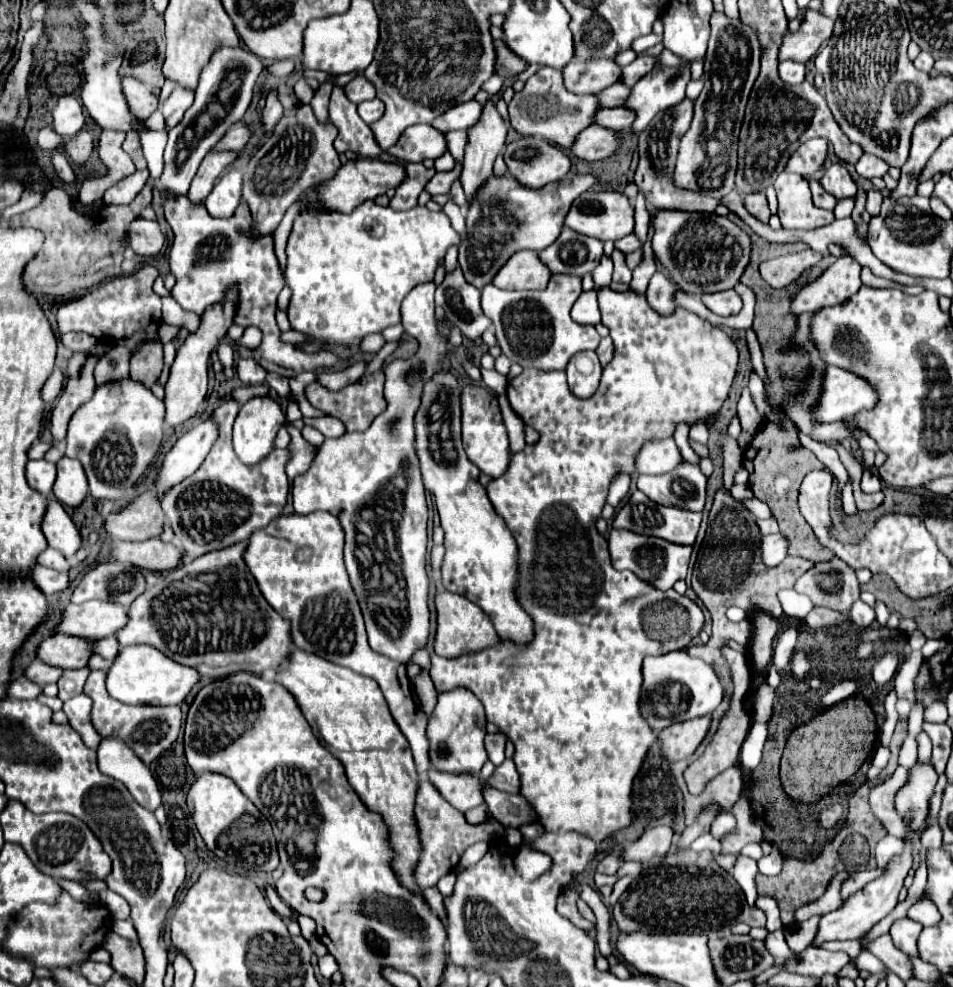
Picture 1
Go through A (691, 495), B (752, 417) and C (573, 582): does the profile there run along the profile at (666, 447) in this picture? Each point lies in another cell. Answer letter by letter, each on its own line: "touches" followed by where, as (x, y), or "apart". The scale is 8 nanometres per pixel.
A: touches (663, 473)
B: apart
C: touches (643, 444)

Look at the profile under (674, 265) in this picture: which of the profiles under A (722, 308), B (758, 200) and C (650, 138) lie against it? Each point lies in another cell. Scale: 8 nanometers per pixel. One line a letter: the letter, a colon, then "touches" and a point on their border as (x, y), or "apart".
A: touches (717, 291)
B: apart
C: touches (682, 210)

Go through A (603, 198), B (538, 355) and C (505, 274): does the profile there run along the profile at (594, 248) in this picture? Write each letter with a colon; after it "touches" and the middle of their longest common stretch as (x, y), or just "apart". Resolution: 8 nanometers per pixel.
A: touches (583, 234)
B: touches (568, 273)
C: touches (543, 263)

